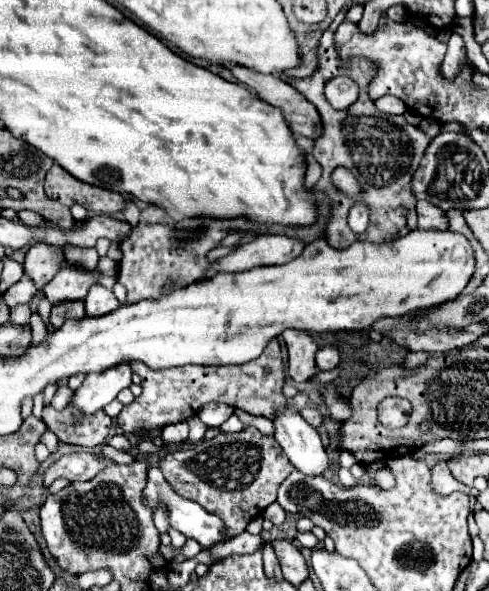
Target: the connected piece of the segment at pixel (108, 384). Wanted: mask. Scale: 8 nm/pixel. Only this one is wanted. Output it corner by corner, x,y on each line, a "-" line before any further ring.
125,362
125,366
113,366
113,370
105,370
103,374
87,374
71,404
75,404
85,414
95,414
115,400
123,388
131,386
131,374
129,362

